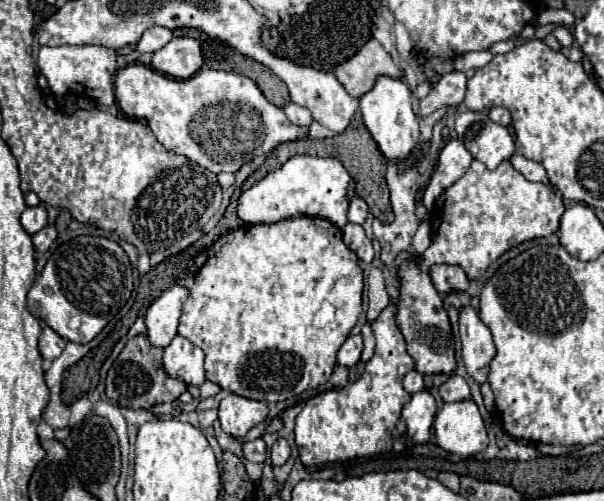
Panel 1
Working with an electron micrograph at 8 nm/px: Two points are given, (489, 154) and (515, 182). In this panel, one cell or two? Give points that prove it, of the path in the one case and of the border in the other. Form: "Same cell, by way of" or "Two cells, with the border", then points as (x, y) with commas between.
Two cells, with the border (473, 159), (484, 163), (486, 168), (491, 171), (495, 170), (505, 161), (510, 161)

